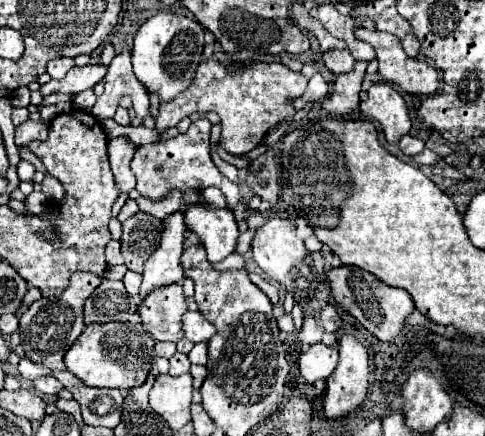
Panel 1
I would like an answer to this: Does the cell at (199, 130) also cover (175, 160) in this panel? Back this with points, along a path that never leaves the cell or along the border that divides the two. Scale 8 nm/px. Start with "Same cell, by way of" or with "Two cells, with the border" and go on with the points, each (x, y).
Same cell, by way of (183, 141)

